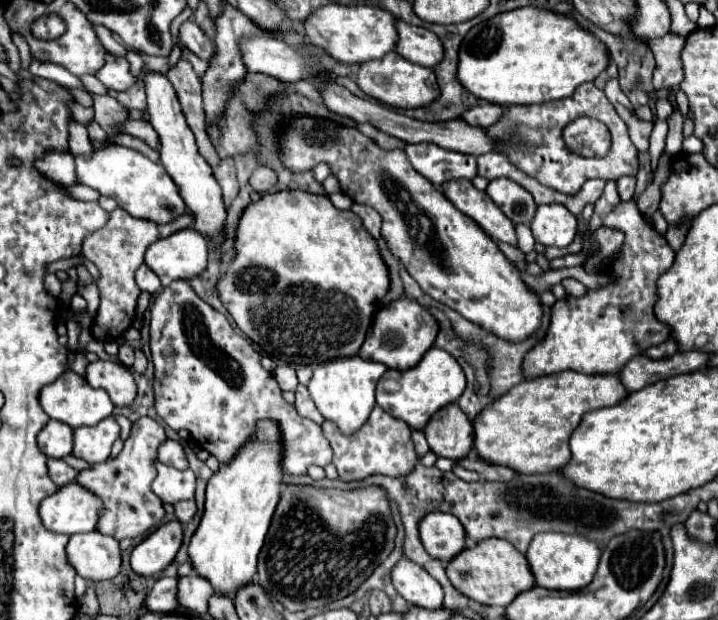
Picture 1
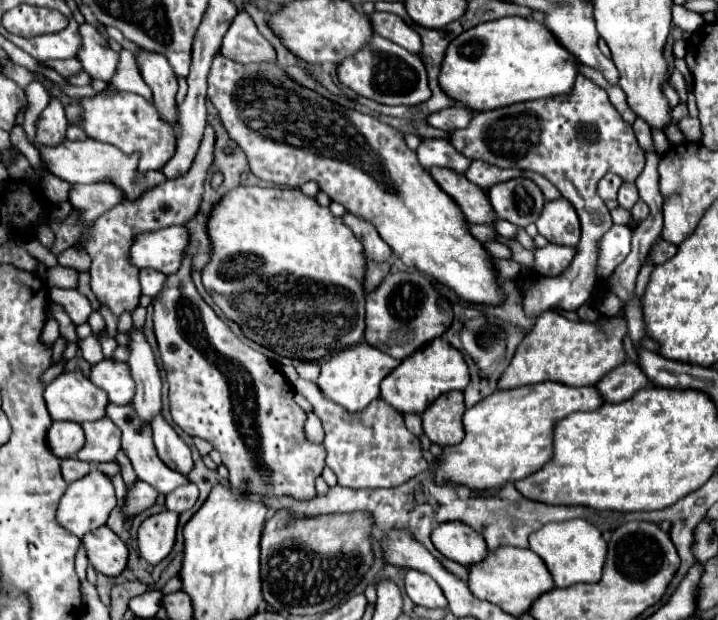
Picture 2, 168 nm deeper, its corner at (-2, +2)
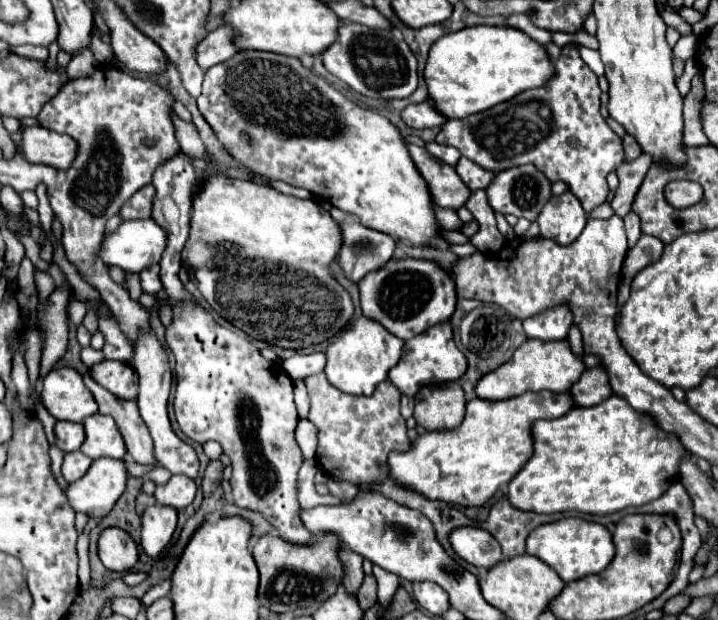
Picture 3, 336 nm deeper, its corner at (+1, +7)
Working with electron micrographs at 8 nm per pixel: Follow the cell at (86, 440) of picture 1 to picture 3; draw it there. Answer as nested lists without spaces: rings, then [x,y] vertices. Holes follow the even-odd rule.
[[[95,413],[83,421],[85,427],[85,441],[81,451],[91,459],[111,457],[123,459],[125,457],[125,443],[123,437],[113,421],[113,417]]]

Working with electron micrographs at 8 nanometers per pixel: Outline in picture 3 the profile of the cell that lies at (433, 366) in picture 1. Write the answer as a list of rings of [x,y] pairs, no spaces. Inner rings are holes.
[[[439,323],[439,325],[433,325],[431,329],[427,329],[425,333],[405,341],[403,355],[401,355],[399,363],[389,371],[389,381],[401,391],[401,395],[415,397],[415,393],[421,387],[435,385],[435,383],[459,381],[465,371],[467,371],[467,361],[453,341],[451,325]]]

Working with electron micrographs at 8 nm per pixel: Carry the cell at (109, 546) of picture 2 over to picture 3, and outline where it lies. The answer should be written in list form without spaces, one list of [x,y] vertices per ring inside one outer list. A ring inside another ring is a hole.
[[[107,527],[99,537],[99,557],[109,571],[129,571],[137,563],[135,541],[119,527]]]

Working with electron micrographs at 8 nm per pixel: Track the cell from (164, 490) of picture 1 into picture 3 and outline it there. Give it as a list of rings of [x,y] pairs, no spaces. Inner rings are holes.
[[[83,375],[85,385],[91,389],[101,415],[111,415],[119,427],[119,433],[123,435],[127,455],[141,465],[155,467],[155,455],[153,455],[153,443],[149,439],[149,431],[139,415],[139,407],[133,399],[121,399],[111,395],[107,389],[97,385],[89,375]]]

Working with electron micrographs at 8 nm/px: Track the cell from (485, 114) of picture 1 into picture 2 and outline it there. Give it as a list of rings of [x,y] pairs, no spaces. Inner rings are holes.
[[[452,106],[452,108],[444,108],[442,112],[434,112],[424,122],[428,122],[428,126],[432,128],[438,128],[438,130],[444,128],[444,132],[452,132],[458,128],[466,128],[470,118],[472,118],[472,112],[468,108]]]

